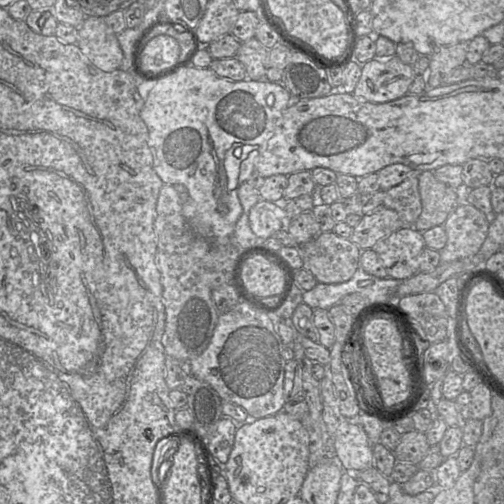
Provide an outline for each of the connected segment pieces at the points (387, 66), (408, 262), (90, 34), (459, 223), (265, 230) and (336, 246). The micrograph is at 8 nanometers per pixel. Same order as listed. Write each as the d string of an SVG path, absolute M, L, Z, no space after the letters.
M396 55L387 59L374 58L361 67L360 79L353 91L359 100L386 103L405 96L413 79L413 65L403 63Z
M402 227L379 240L373 248L387 277L405 280L418 272L419 257L426 247L422 232Z
M87 16L77 29L78 40L76 44L94 66L105 72L112 72L122 67L123 51L117 35L105 23L105 17Z
M461 202L443 224L446 245L440 253L440 262L450 262L476 255L488 233L489 223L484 214L467 202Z
M261 199L250 210L249 225L260 239L267 239L280 229L286 229L288 215L281 203Z
M333 231L320 232L298 247L303 269L309 271L319 283L346 282L359 267L362 249L350 238L342 238Z

